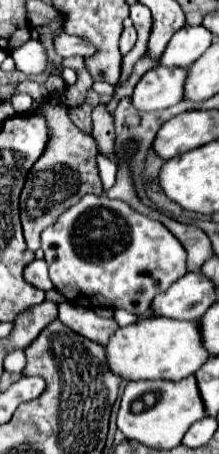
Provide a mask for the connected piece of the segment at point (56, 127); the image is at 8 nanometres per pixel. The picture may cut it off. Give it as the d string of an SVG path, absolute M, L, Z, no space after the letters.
M45 98L33 104L35 114L43 116L47 120L47 128L51 130L47 148L43 156L33 164L31 174L27 174L23 192L21 192L21 224L27 248L33 252L39 248L39 234L47 226L51 226L59 214L63 214L67 208L75 206L87 192L89 194L103 194L103 184L97 170L97 144L95 140L81 132L69 118L63 104L59 104L55 98Z

